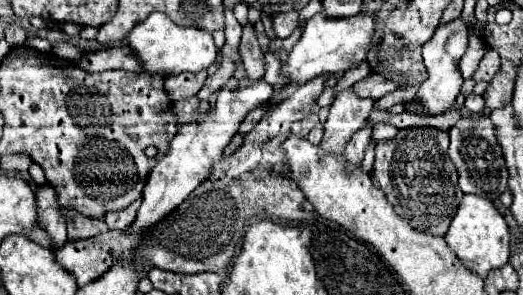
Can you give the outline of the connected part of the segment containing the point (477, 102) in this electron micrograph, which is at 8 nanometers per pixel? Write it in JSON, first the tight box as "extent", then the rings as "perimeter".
{"extent":[464,93,485,112],"perimeter":[[[471,93],[465,97],[464,106],[469,108],[471,112],[483,112],[485,104],[483,104],[483,96]]]}

